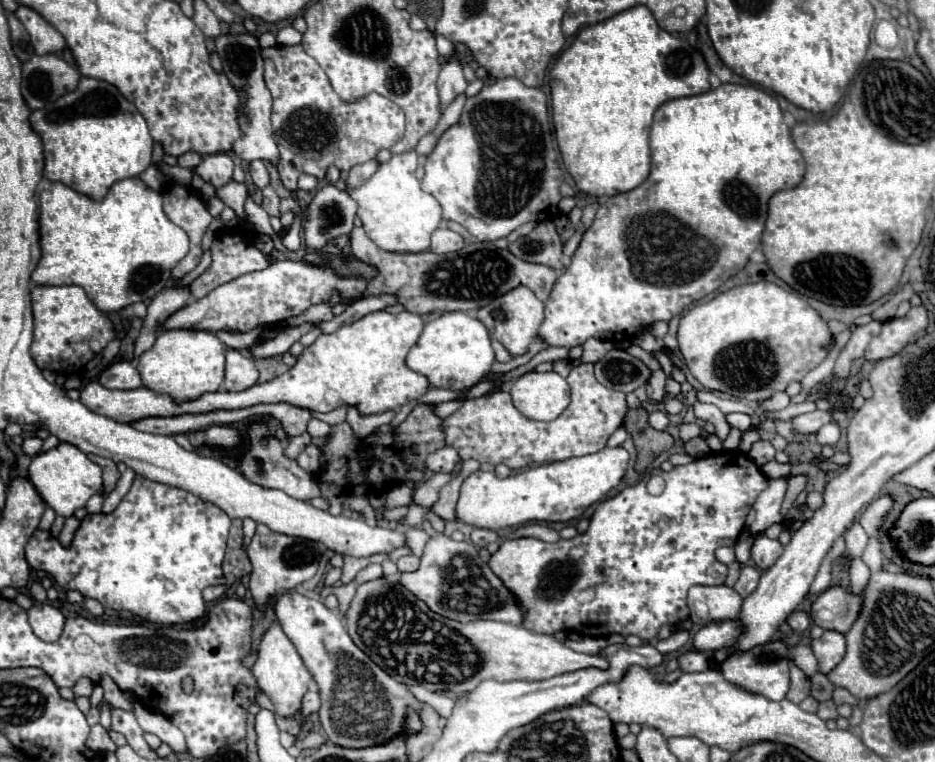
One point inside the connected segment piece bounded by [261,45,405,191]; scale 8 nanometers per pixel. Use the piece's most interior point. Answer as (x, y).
(314, 129)

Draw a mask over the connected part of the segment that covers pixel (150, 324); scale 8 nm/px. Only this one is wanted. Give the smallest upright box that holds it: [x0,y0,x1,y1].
[134,289,191,358]

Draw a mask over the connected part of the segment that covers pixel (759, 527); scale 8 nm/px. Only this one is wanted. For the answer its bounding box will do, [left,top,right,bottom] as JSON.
[745,477,787,533]

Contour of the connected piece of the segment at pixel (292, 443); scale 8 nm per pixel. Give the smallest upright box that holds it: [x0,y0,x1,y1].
[285,433,311,459]

